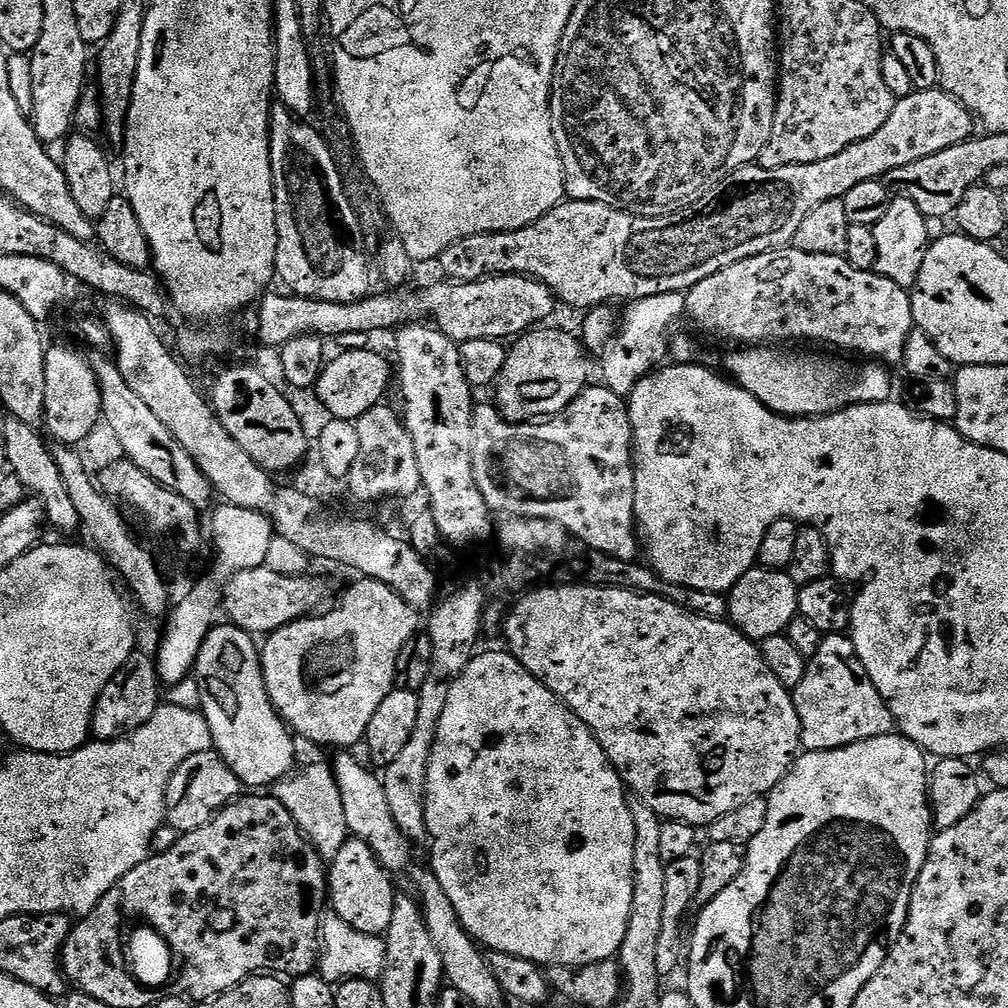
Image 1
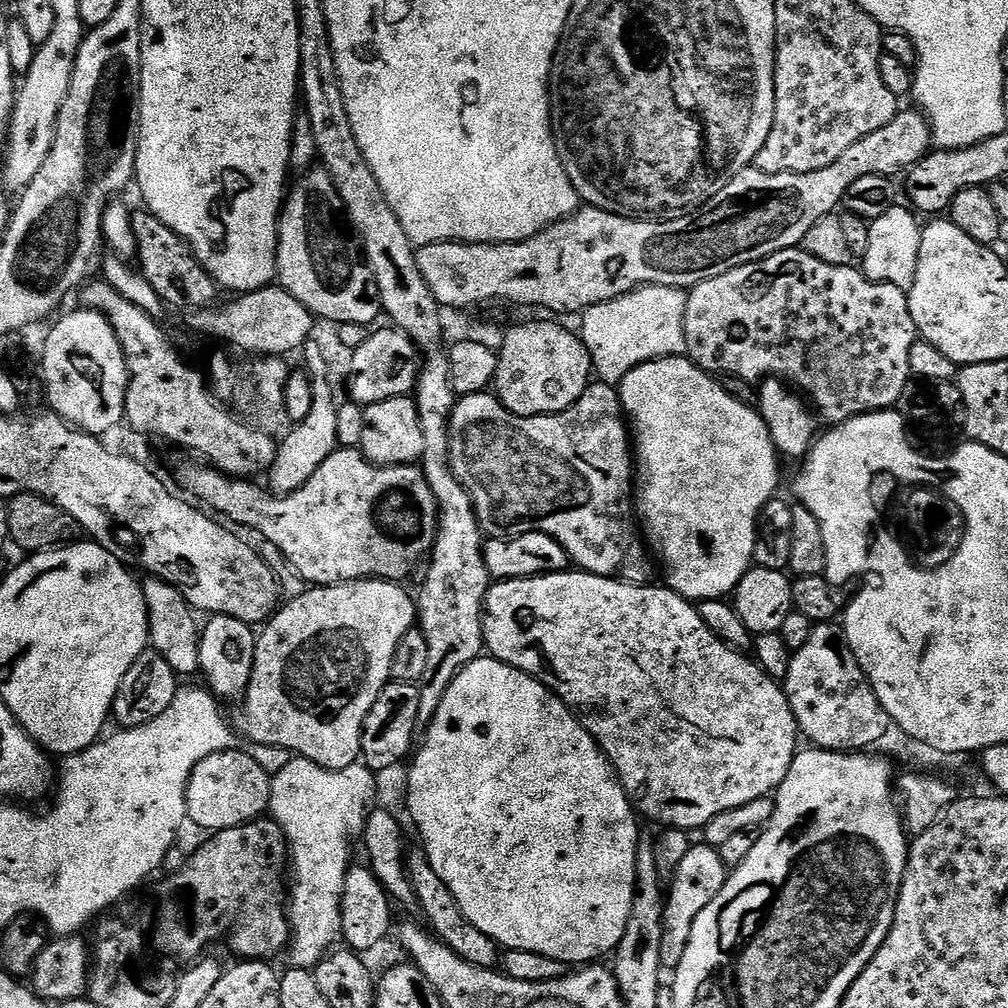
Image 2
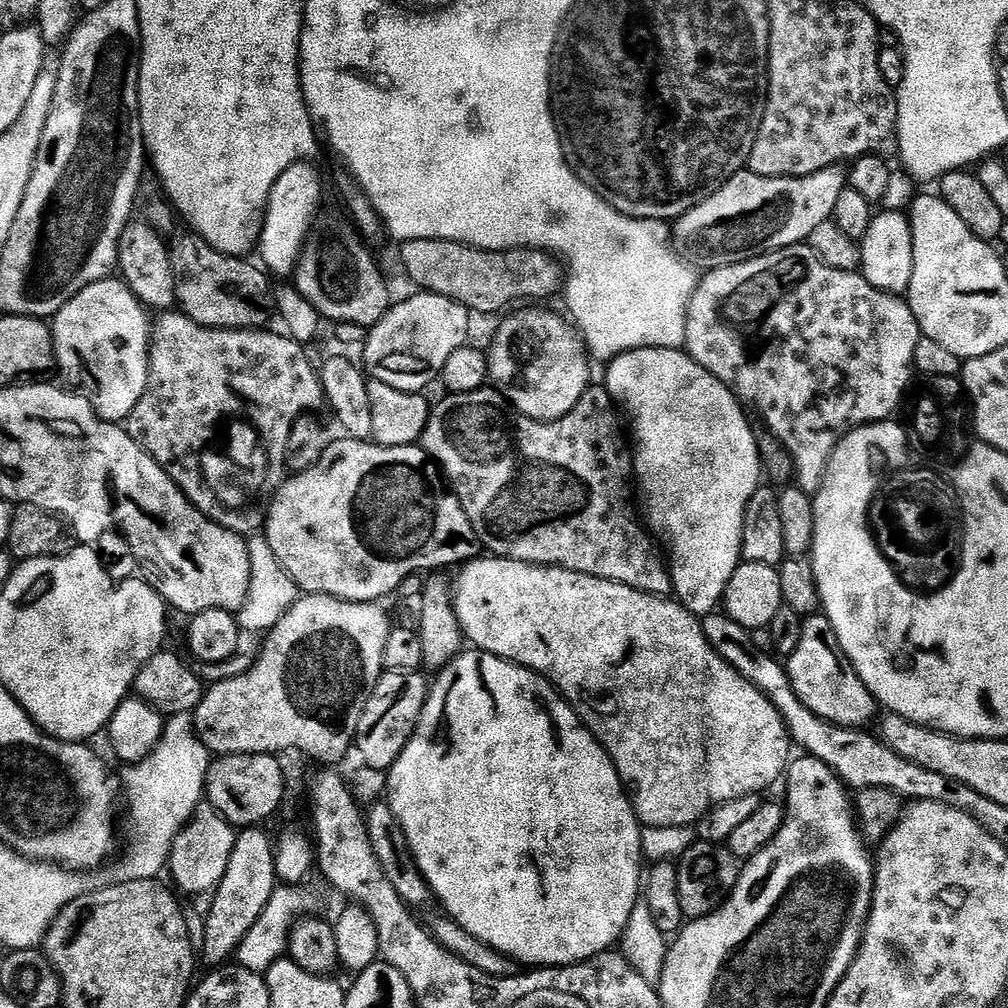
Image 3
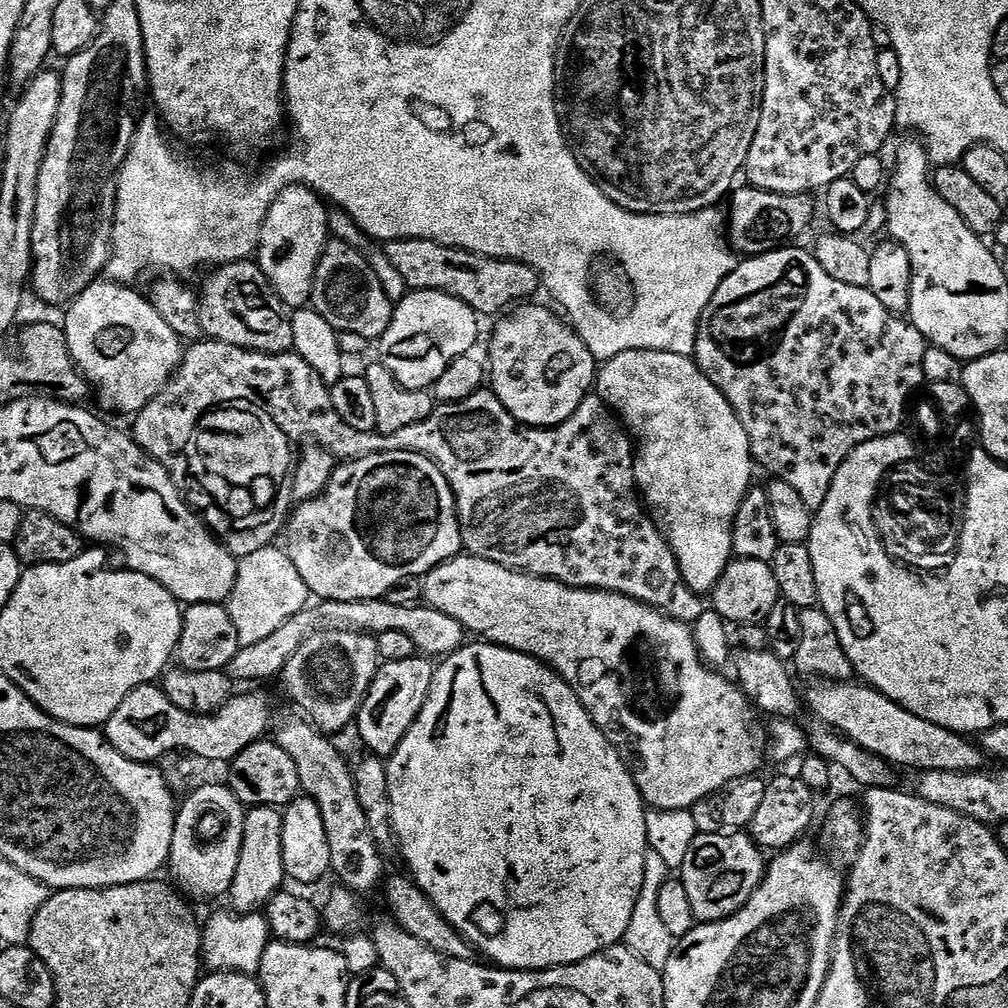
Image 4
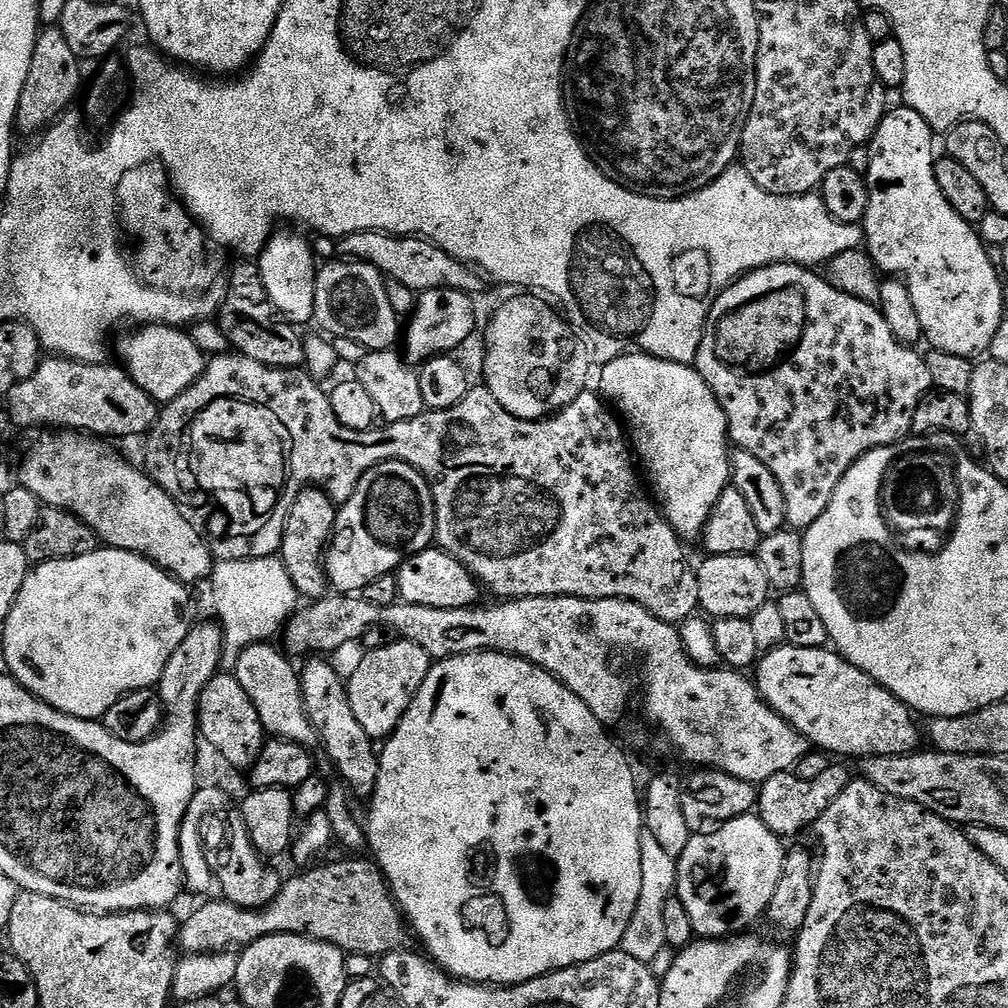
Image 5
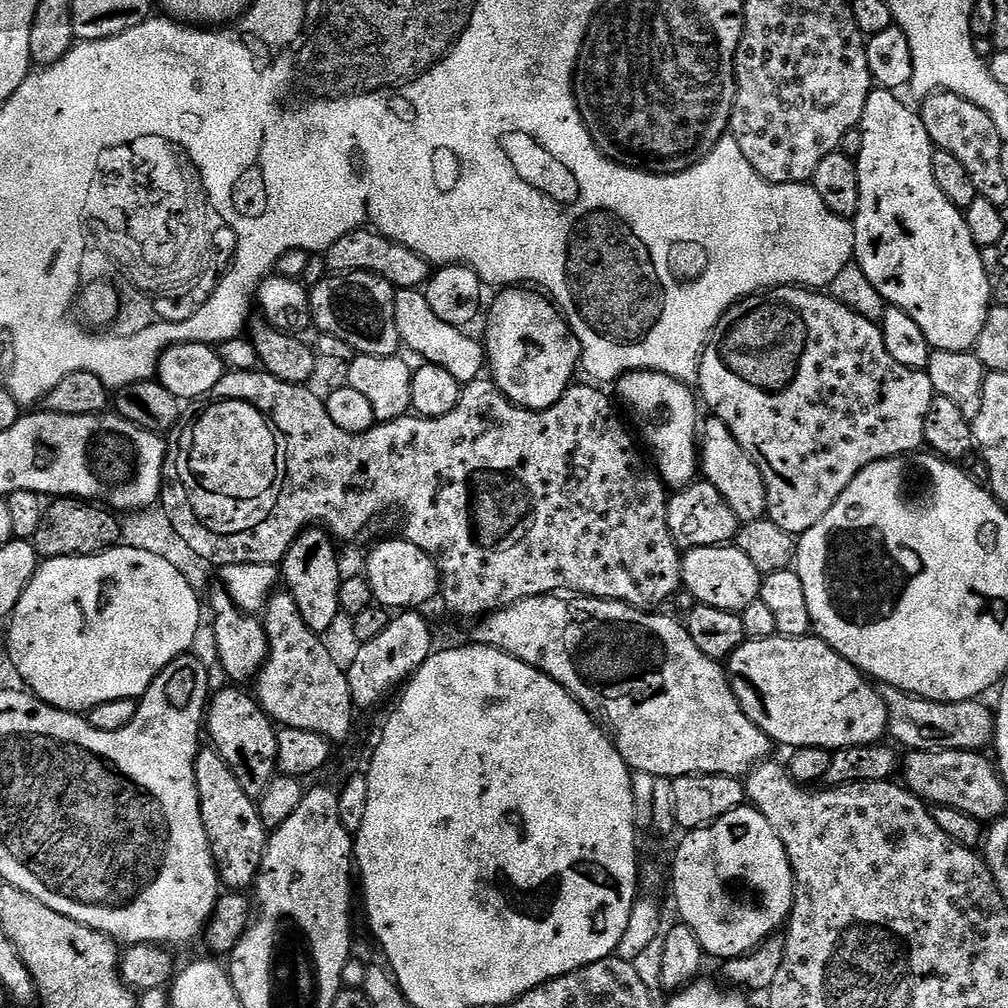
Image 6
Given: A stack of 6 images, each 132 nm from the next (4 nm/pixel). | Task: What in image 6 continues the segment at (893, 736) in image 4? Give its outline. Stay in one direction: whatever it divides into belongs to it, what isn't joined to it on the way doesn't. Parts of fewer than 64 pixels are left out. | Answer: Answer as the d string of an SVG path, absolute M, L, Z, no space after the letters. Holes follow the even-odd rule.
M777 634L765 640L745 639L744 644L738 646L738 650L734 650L734 654L728 657L726 671L728 674L728 685L732 687L732 693L738 698L740 709L746 714L746 718L750 718L750 722L754 722L757 728L761 732L765 732L777 745L785 744L788 750L795 750L797 748L826 748L835 750L838 748L849 748L850 746L866 746L867 744L879 744L888 736L888 707L881 698L879 691L875 687L871 688L873 685L869 683L859 668L855 668L849 660L839 656L826 641L820 639L815 634L809 634L802 638L786 638Z

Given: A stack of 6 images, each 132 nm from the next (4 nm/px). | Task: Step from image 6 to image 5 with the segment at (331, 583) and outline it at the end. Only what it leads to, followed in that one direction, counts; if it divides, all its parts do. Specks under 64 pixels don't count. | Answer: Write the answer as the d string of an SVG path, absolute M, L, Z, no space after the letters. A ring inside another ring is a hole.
M309 486L294 498L294 506L290 506L290 514L284 520L284 537L278 557L285 564L298 596L305 601L313 602L329 595L326 553L332 531L336 529L337 511L337 505L324 489Z

